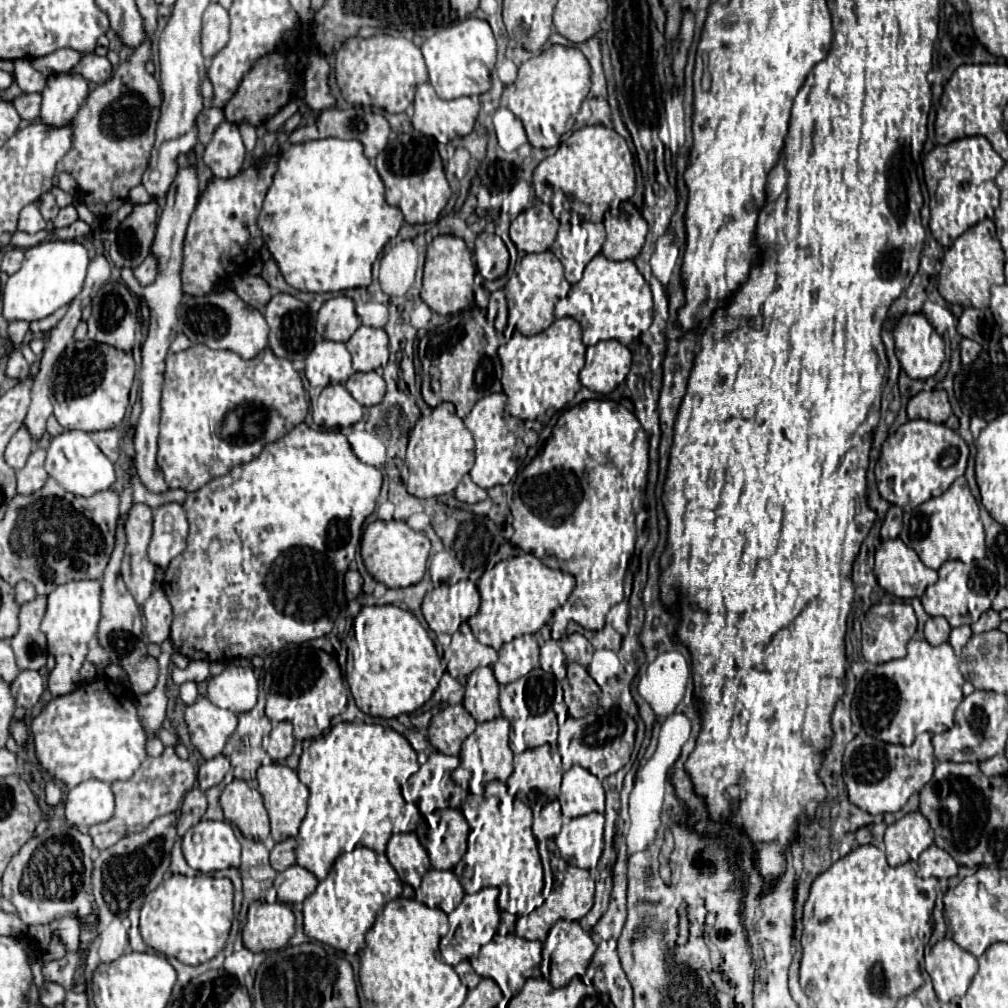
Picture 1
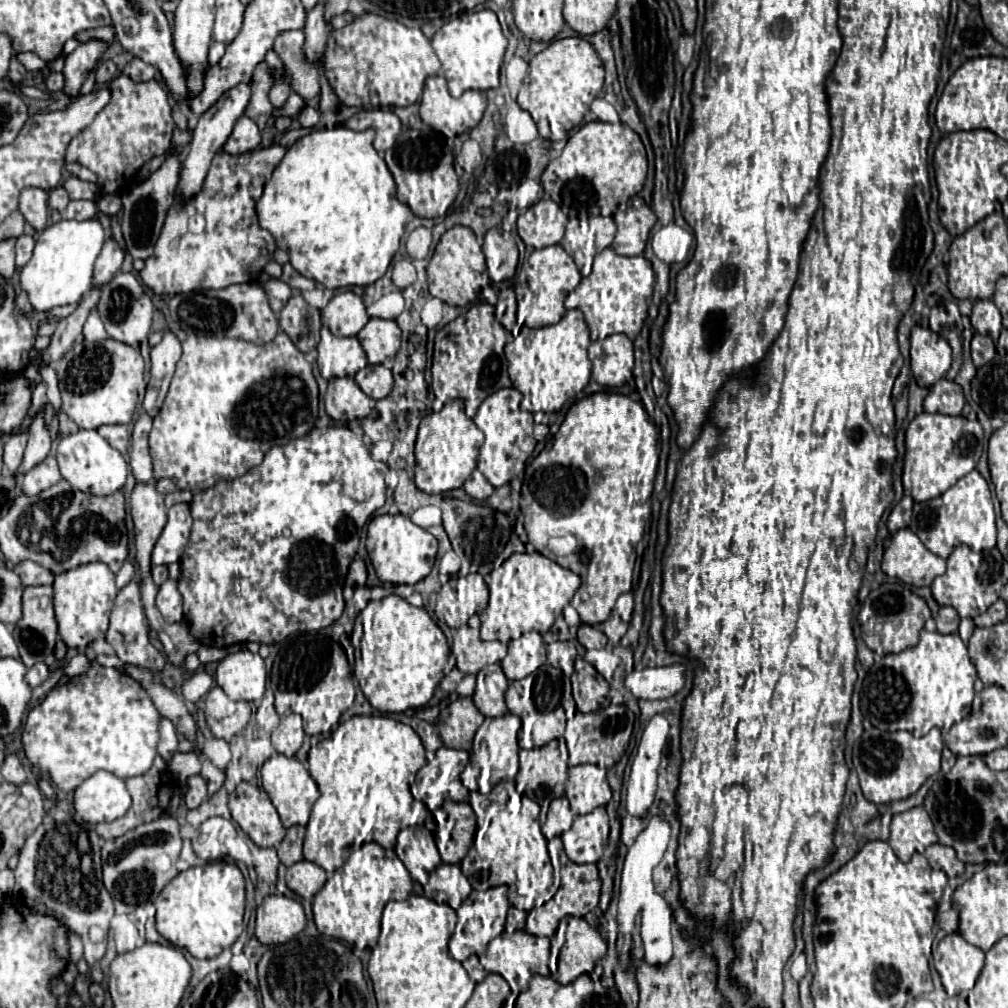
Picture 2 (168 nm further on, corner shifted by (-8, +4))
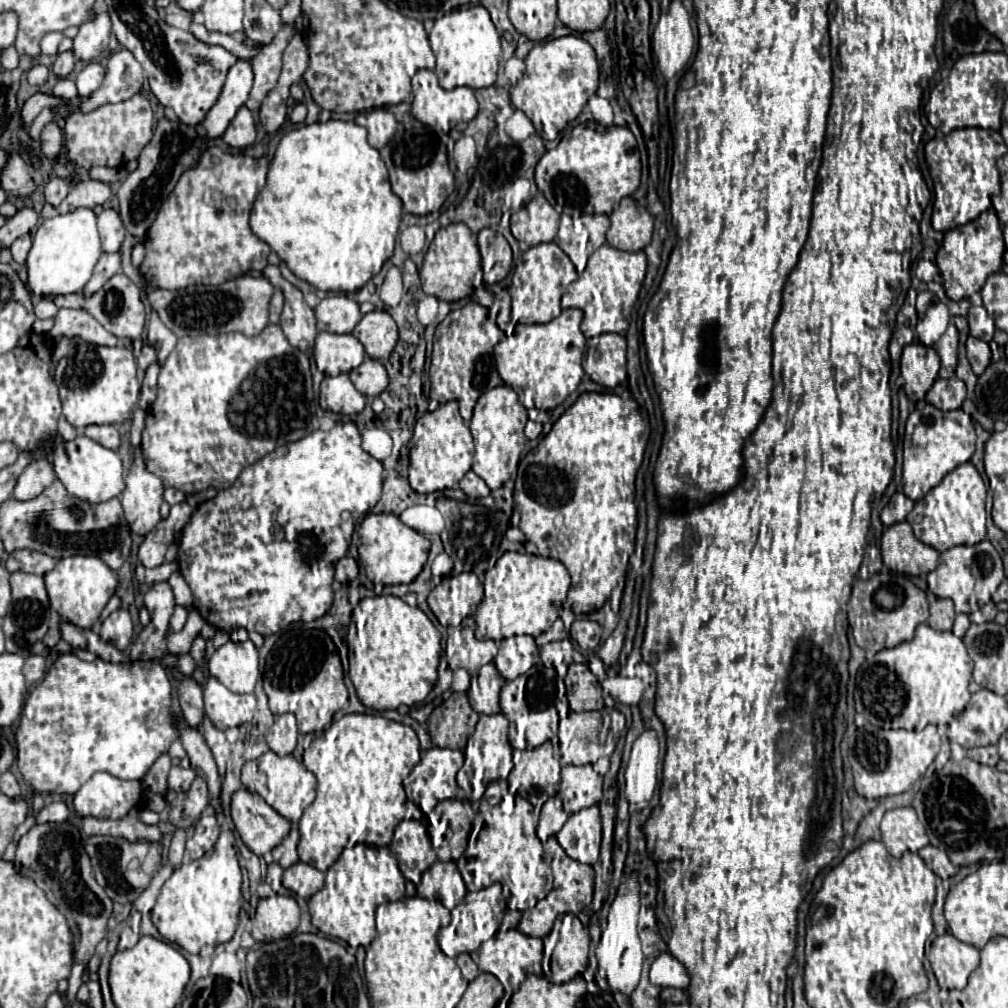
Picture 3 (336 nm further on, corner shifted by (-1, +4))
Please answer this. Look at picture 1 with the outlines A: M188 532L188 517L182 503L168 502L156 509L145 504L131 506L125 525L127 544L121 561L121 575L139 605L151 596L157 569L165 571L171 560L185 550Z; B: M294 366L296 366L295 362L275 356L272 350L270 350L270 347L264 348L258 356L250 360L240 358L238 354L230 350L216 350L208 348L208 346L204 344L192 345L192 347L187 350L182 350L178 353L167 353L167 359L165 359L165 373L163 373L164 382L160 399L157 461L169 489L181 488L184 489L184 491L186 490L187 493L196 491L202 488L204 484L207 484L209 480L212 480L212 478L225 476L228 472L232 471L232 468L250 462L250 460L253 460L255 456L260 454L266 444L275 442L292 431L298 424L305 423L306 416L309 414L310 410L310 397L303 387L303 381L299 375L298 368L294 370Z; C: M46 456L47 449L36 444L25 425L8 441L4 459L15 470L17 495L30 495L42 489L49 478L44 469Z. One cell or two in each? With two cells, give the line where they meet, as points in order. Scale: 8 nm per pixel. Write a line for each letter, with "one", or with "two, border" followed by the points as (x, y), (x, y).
A: two, border (153, 509), (152, 533), (146, 552), (147, 558), (157, 568)
B: one
C: two, border (36, 444), (31, 449), (23, 466), (15, 471)

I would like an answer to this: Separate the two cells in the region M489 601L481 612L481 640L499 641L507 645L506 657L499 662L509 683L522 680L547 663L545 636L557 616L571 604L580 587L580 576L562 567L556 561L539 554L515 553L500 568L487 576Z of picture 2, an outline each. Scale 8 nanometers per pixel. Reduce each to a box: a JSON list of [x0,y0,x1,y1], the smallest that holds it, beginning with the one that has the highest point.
[[481,553,580,644],[499,632,547,683]]

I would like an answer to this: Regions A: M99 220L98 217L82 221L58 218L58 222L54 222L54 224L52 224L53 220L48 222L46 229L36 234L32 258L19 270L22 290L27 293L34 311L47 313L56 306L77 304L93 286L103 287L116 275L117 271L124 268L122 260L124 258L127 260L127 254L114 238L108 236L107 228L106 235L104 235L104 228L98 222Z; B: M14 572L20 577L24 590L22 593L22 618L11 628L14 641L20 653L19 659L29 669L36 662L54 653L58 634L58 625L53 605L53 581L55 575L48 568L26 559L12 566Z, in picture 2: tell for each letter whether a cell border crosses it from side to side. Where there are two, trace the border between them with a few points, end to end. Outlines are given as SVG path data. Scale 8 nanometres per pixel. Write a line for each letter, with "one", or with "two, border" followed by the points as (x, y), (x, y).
A: two, border (108, 236), (103, 241), (94, 262), (91, 282), (93, 285)
B: two, border (25, 586), (39, 584), (52, 586)

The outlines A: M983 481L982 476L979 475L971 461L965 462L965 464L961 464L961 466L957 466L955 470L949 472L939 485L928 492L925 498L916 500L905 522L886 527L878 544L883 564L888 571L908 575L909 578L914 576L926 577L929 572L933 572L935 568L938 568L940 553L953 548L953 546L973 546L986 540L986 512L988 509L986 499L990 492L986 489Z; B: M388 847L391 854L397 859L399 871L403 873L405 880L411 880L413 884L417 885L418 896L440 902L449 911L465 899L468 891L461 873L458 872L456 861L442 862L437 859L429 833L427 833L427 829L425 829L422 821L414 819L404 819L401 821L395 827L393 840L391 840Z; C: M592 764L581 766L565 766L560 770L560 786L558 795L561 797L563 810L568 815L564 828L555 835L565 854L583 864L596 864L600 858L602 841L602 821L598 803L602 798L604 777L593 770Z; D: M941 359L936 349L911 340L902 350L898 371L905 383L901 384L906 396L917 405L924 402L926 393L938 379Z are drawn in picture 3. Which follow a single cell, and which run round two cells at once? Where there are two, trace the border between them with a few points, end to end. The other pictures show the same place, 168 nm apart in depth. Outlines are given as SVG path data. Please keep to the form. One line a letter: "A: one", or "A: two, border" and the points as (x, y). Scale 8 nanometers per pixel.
A: two, border (906, 521), (912, 533), (920, 541), (940, 552)
B: two, border (438, 859), (421, 875), (419, 885)
C: two, border (597, 805), (584, 807), (568, 815)
D: one

